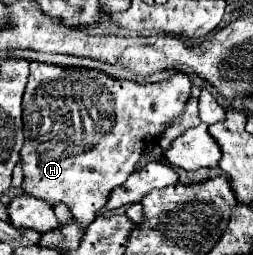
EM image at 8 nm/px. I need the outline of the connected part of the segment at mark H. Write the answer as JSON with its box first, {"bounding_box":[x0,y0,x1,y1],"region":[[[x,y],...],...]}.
{"bounding_box":[22,64,190,230],"region":[[[30,64],[30,76],[22,100],[24,120],[24,146],[22,146],[22,189],[50,206],[58,202],[66,204],[82,230],[96,218],[96,210],[104,206],[112,188],[124,184],[140,160],[144,146],[158,136],[168,122],[184,112],[184,104],[190,98],[190,80],[184,74],[172,74],[160,84],[136,84],[126,80],[114,80],[96,70],[60,68],[52,64]]]}

